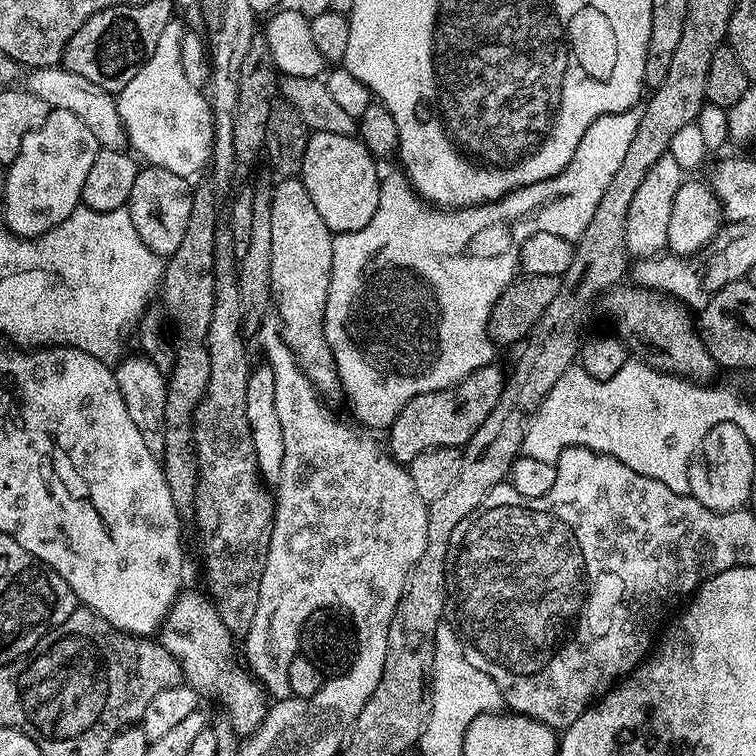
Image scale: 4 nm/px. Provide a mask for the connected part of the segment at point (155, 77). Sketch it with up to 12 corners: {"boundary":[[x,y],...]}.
{"boundary":[[171,20],[115,101],[131,151],[192,178],[209,167],[207,95]]}

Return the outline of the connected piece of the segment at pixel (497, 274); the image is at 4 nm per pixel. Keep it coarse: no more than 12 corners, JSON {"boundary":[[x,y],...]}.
{"boundary":[[598,118],[557,176],[437,210],[400,170],[332,237],[343,395],[387,430],[497,359],[539,232],[590,226],[642,122]]}

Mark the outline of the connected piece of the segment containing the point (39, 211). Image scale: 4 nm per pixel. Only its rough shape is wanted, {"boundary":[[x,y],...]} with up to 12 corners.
{"boundary":[[53,108],[7,165],[3,223],[66,222],[102,147]]}

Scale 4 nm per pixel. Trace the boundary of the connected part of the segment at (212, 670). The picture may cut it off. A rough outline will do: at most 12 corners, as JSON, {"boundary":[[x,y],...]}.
{"boundary":[[181,591],[158,642],[197,697],[251,736],[270,697],[203,591]]}

